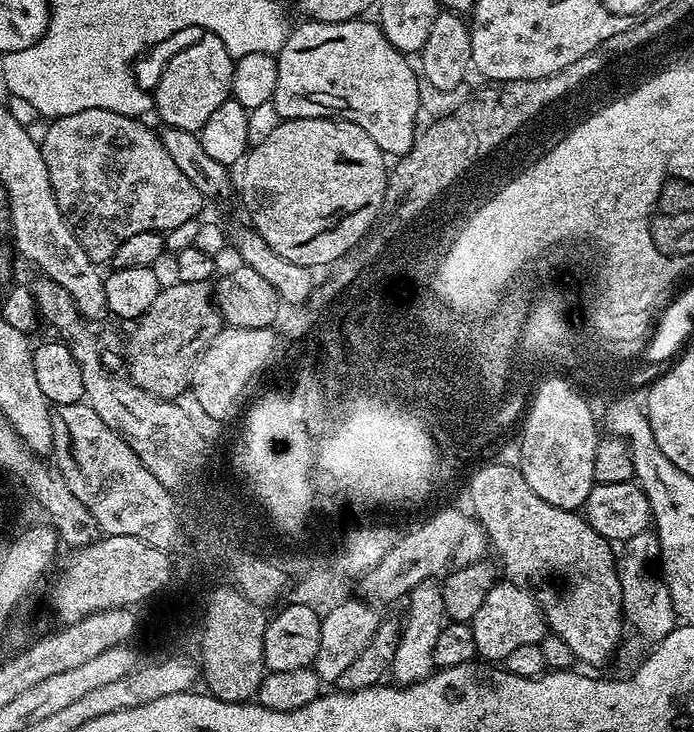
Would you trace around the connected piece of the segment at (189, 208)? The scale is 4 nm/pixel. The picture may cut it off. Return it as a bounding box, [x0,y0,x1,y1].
[39,110,201,261]

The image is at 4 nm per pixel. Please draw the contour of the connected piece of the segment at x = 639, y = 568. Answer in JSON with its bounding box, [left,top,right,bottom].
[618,530,678,646]

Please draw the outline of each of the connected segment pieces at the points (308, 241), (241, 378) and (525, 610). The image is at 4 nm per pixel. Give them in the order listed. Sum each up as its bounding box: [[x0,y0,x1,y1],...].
[[238,116,389,268],[190,327,277,420],[470,582,546,662]]

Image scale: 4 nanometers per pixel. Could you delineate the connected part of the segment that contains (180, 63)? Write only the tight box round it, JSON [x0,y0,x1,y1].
[154,32,234,133]

